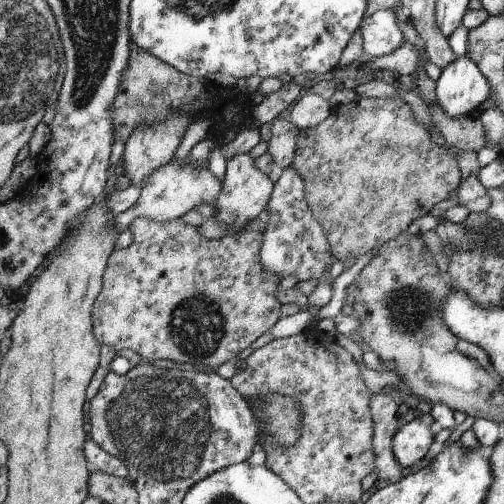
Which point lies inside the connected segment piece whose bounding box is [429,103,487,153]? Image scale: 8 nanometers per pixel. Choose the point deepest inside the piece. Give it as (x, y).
(467, 133)

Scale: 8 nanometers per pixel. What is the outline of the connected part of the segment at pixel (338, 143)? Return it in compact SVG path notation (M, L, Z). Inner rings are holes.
M372 97L360 98L358 101L354 100L349 104L347 103L334 108L330 116L318 126L299 129L296 154L291 166L305 181L305 197L308 199L309 206L312 208L314 220L321 222L321 225L324 227L334 261L346 261L347 258L357 260L360 256L368 254L372 248L379 247L386 241L398 236L398 234L407 230L413 220L428 214L434 206L438 206L438 202L449 198L450 192L456 190L462 181L460 166L457 163L455 154L447 152L444 147L440 147L434 143L426 130L426 126L416 121L410 105L398 97L387 99L373 99Z

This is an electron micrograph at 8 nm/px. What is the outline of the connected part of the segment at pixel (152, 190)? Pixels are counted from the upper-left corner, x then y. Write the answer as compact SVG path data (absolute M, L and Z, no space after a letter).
M175 158L170 164L161 166L155 170L148 178L147 183L141 188L141 193L136 203L123 213L118 213L112 220L111 226L117 231L118 236L130 226L138 217L144 217L153 221L173 221L193 210L194 206L201 202L213 204L217 199L217 194L221 192L221 181L216 179L207 170L193 170L190 160L187 158L183 166L179 166Z

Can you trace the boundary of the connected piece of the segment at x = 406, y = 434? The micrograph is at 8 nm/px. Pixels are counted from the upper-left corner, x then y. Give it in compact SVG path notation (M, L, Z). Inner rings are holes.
M433 416L420 417L401 425L392 439L393 453L402 468L414 468L414 464L426 456L438 428Z

